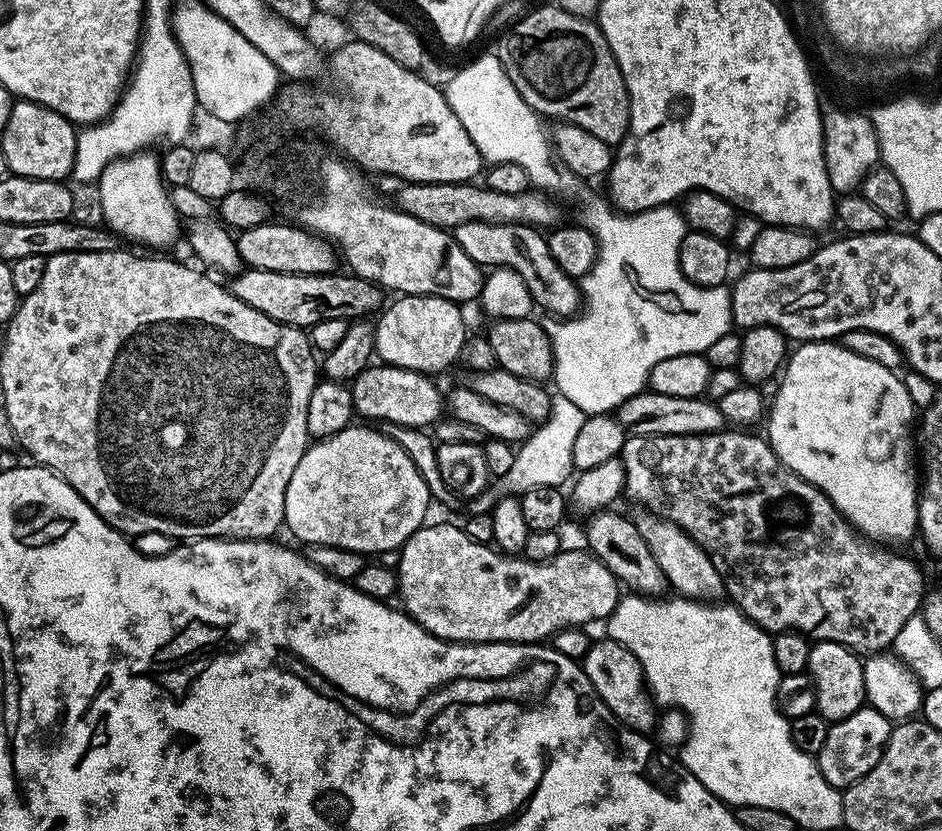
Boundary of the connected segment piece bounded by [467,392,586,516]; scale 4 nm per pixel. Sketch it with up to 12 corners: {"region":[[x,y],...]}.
{"region":[[553,393],[547,420],[509,473],[467,501],[471,516],[504,497],[567,485],[585,413]]}

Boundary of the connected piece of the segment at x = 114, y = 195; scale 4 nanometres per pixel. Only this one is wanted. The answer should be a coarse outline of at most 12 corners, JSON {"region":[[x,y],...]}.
{"region":[[135,152],[98,181],[103,223],[164,250],[182,218],[161,157]]}

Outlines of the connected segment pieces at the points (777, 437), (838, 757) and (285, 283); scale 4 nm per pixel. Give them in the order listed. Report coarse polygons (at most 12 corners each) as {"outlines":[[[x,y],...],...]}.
{"outlines":[[[812,340],[769,446],[872,542],[920,523],[893,369]],[[870,706],[829,723],[814,758],[841,790],[866,778],[893,721]],[[257,268],[231,277],[234,298],[266,318],[312,329],[385,307],[355,274]]]}

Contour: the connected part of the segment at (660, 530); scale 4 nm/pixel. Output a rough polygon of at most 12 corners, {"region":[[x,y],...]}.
{"region":[[656,510],[634,516],[669,589],[720,602],[714,562]]}

